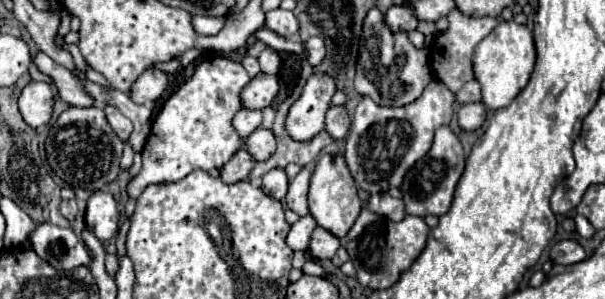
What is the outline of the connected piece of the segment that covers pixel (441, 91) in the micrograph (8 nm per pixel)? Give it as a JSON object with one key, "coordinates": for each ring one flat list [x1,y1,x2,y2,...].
{"coordinates":[[433,79,423,95,405,107,379,107,369,97,363,97,355,109,351,133,345,145,345,161,357,185,367,193,399,187,405,173,431,149,433,133,441,125,449,125,453,117,455,95]]}

